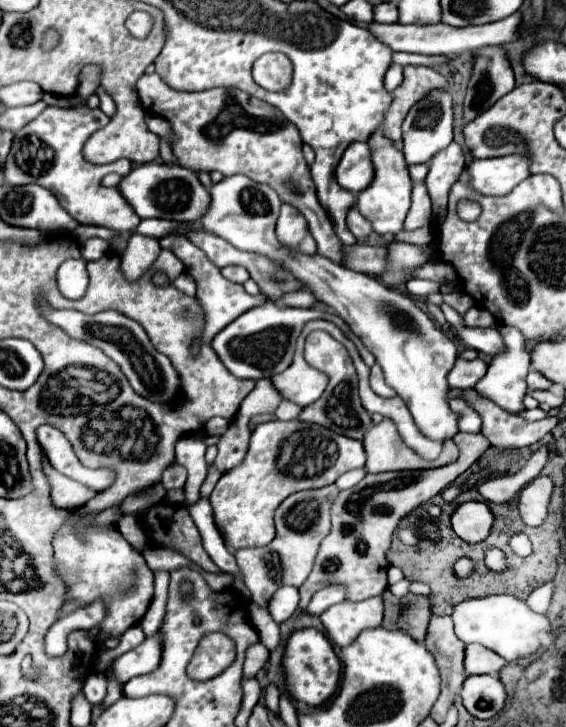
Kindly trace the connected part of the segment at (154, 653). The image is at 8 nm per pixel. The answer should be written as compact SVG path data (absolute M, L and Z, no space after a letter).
M152 636L152 638L146 638L134 650L116 658L110 668L110 676L124 684L138 674L152 672L158 666L158 662L160 662L160 640Z

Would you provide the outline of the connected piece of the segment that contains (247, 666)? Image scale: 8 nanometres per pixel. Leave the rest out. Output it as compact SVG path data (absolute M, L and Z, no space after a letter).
M261 643L248 648L243 665L244 678L253 678L263 668L269 658L270 652Z

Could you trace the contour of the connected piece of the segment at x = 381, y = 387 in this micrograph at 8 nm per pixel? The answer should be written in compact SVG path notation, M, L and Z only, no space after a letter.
M374 364L372 366L372 374L370 374L370 388L376 392L376 394L380 394L380 396L384 396L384 398L392 398L392 396L396 396L396 392L384 382L384 374L382 374L382 370L380 370L380 366L378 364Z

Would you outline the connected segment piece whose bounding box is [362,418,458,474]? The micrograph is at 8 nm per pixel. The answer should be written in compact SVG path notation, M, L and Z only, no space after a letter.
M382 420L380 424L370 426L368 434L362 438L366 450L366 472L390 472L390 470L426 470L438 468L458 458L458 448L452 440L444 442L444 450L438 460L420 458L410 446L406 446L392 420Z

